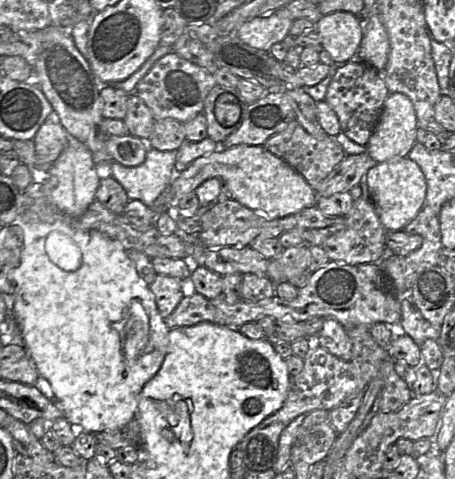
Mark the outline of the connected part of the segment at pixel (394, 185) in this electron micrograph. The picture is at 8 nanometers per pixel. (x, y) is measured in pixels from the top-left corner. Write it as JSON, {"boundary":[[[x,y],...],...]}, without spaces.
{"boundary":[[[393,157],[378,162],[366,174],[369,198],[387,231],[401,231],[425,205],[427,184],[420,167],[410,158]]]}

